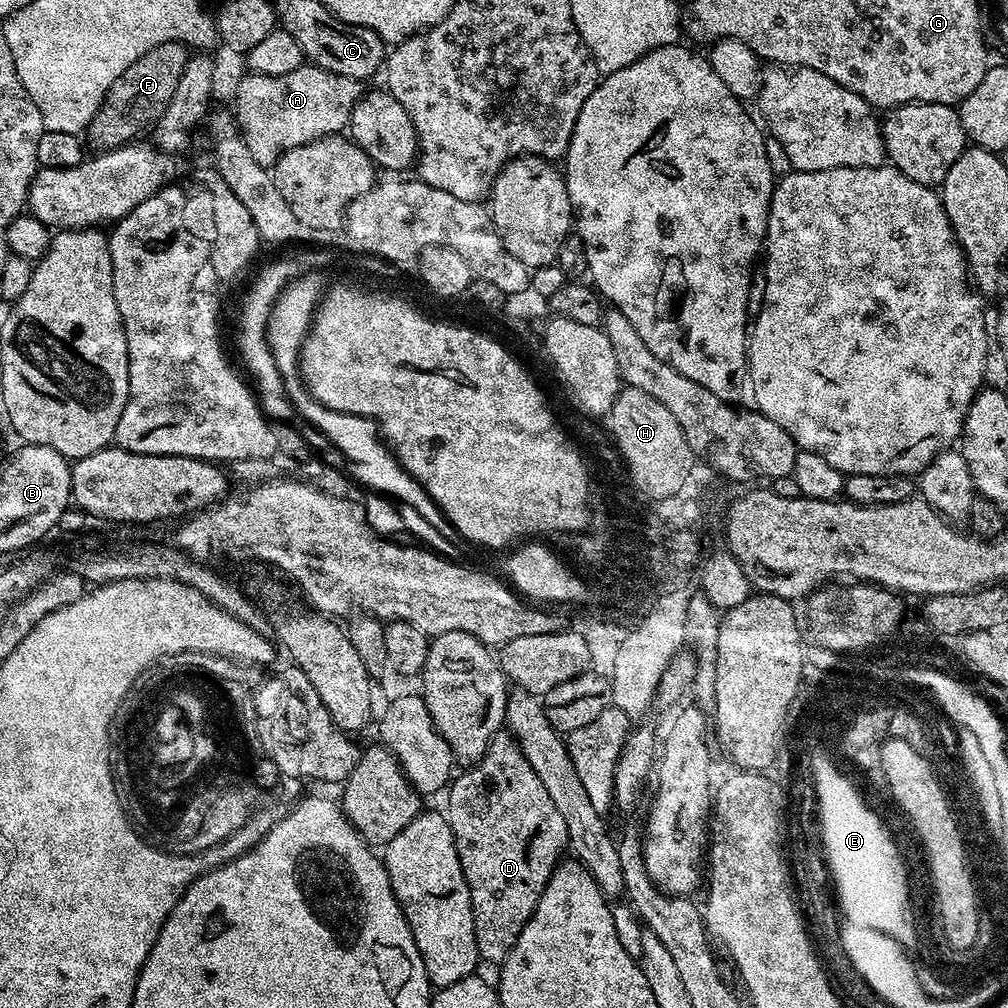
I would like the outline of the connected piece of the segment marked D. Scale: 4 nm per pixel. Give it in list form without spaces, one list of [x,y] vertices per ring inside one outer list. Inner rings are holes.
[[[496,732],[483,758],[465,768],[468,769],[461,776],[459,773],[447,789],[446,815],[454,834],[458,862],[462,862],[466,886],[470,886],[474,938],[481,961],[502,962],[510,954],[518,934],[522,934],[522,926],[526,926],[526,922],[534,914],[538,898],[542,890],[546,890],[546,882],[550,882],[552,872],[561,863],[565,855],[563,852],[569,847],[566,822],[562,814],[558,814],[550,793],[546,791],[546,786],[542,786],[538,774],[530,770],[530,762],[526,762],[511,732]]]

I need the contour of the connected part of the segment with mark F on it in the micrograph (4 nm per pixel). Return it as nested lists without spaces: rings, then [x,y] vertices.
[[[182,42],[159,43],[142,54],[107,91],[102,106],[86,129],[86,136],[91,142],[97,148],[111,150],[137,139],[142,128],[158,120],[160,113],[173,99],[189,55],[189,49]]]

